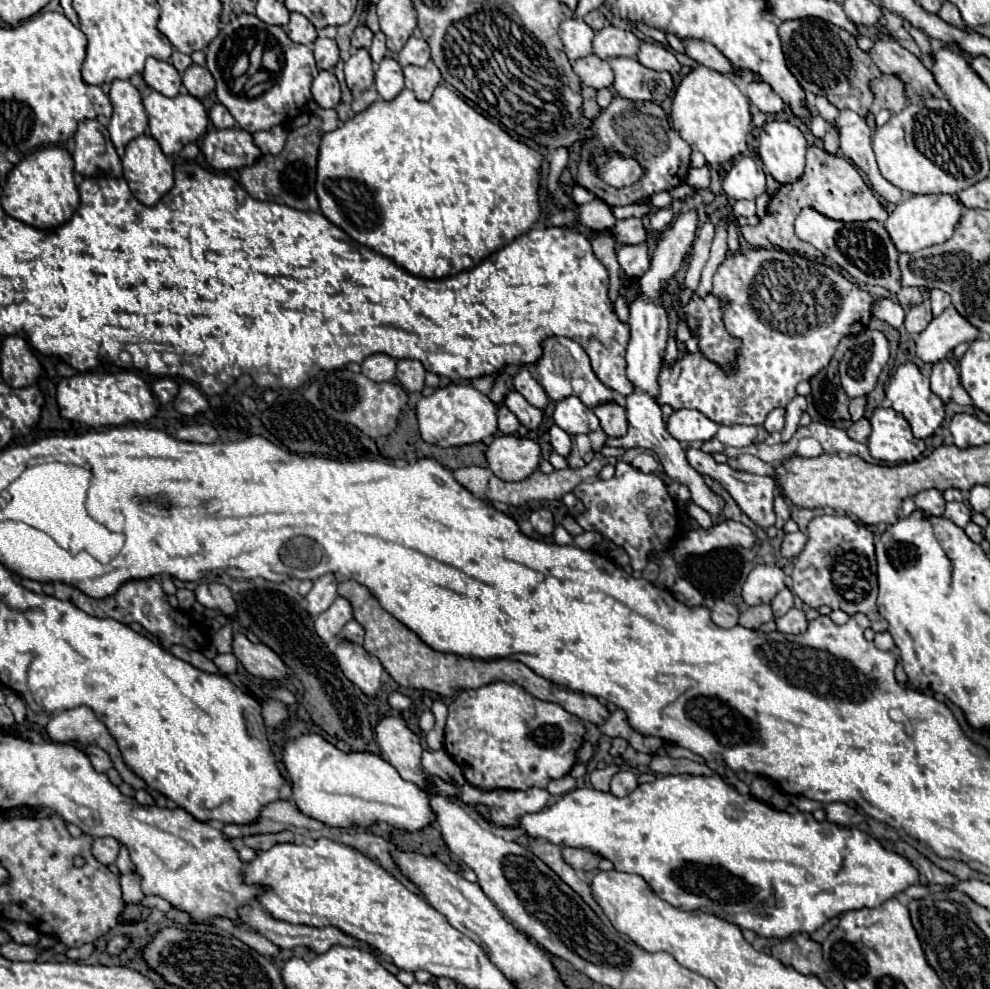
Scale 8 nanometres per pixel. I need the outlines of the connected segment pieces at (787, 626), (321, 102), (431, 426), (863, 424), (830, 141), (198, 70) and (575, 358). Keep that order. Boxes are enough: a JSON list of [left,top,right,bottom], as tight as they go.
[[776,608,808,634],[312,70,341,108],[416,384,496,446],[848,418,870,442],[822,130,838,154],[182,64,214,98],[536,336,614,408]]

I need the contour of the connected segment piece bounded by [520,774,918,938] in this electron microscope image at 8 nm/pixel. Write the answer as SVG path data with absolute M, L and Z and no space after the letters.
M676 774L676 776L658 776L654 782L650 784L640 784L634 792L630 792L626 798L614 798L610 792L598 792L594 788L576 788L568 794L564 794L560 800L556 800L550 808L536 812L536 814L528 814L520 820L520 826L526 828L526 834L534 836L534 838L546 838L548 842L560 844L560 846L574 846L574 848L590 848L592 852L598 852L600 856L608 858L614 862L614 870L620 872L630 872L630 874L638 874L642 876L652 890L666 902L670 902L672 906L680 908L680 910L702 910L702 912L710 912L718 918L726 918L728 922L734 922L740 928L748 928L752 932L756 932L758 936L764 938L790 938L792 934L812 934L814 930L818 930L826 920L836 918L844 912L850 910L860 910L860 908L874 908L880 906L884 900L896 896L898 892L906 890L908 886L918 882L918 872L914 870L914 866L910 866L910 862L906 858L902 858L900 854L894 854L890 850L884 850L882 844L874 838L870 838L866 832L852 828L852 832L846 826L838 826L838 824L830 824L830 822L816 822L812 818L812 814L802 814L796 812L794 816L774 810L768 804L756 800L754 796L746 794L738 794L730 784L726 784L720 776L688 776L688 774Z

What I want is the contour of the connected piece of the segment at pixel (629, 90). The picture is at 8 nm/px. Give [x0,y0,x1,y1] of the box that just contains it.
[608,58,674,104]

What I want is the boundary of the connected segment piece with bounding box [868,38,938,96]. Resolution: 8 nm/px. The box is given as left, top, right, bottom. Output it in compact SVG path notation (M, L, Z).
M880 38L868 50L868 56L884 74L900 72L898 76L906 82L906 96L914 96L922 88L936 92L938 86L930 70L908 50L904 50L894 38Z

